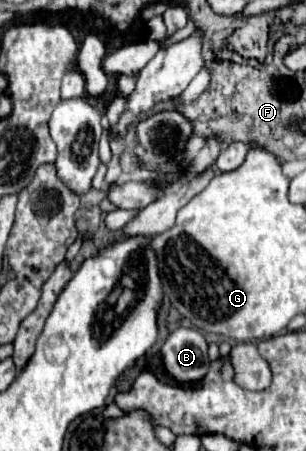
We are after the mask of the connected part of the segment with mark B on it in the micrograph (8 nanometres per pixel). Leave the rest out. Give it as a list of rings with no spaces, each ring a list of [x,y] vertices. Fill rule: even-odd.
[[[175,329],[163,349],[163,365],[177,381],[199,381],[209,371],[207,341],[197,329]]]

